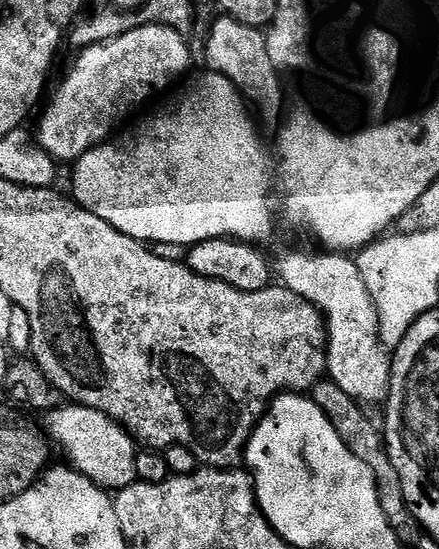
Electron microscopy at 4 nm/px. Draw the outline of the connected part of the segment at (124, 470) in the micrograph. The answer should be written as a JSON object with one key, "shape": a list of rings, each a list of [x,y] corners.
{"shape":[[[66,403],[59,408],[49,410],[45,417],[45,436],[57,448],[58,445],[62,448],[63,455],[70,460],[67,461],[69,468],[107,491],[120,490],[135,480],[136,442],[117,421],[92,407],[73,403]]]}

